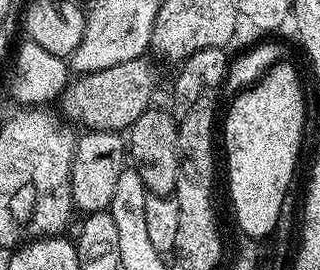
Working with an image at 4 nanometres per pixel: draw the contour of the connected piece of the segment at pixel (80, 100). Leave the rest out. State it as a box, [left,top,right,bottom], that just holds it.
[61,56,158,132]

